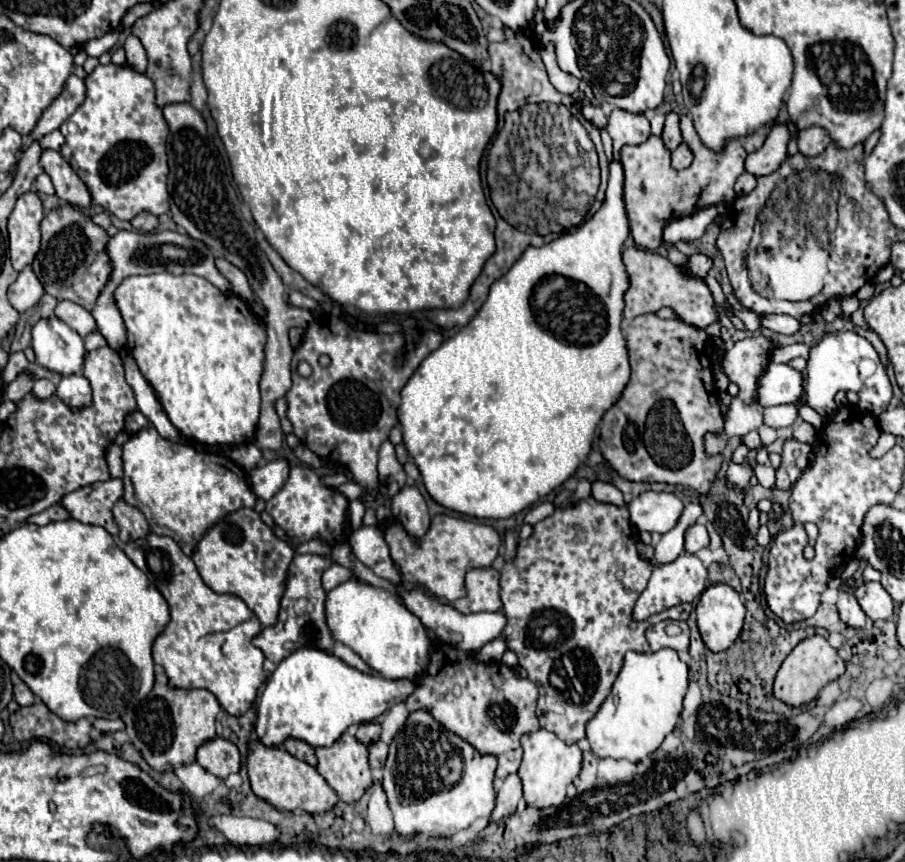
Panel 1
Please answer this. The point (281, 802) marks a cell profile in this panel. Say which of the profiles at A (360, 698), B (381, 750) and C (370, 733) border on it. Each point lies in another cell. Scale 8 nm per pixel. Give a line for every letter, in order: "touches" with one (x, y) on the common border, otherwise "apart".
A: touches (267, 746)
B: apart
C: apart

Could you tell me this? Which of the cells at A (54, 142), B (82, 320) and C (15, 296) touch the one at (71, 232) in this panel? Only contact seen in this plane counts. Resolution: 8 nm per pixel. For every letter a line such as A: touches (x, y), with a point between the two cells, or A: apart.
A: apart
B: touches (77, 304)
C: touches (37, 279)

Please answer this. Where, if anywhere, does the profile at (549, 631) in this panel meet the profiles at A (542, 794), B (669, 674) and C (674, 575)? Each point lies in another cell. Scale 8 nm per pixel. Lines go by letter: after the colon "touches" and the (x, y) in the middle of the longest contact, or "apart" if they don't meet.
A: touches (558, 736)
B: touches (613, 685)
C: touches (655, 613)

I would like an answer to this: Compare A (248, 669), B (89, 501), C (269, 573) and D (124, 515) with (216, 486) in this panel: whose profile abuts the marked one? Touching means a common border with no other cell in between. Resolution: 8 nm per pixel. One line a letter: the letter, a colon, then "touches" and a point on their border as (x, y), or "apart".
A: touches (173, 540)
B: touches (123, 488)
C: touches (217, 523)
D: touches (140, 511)

